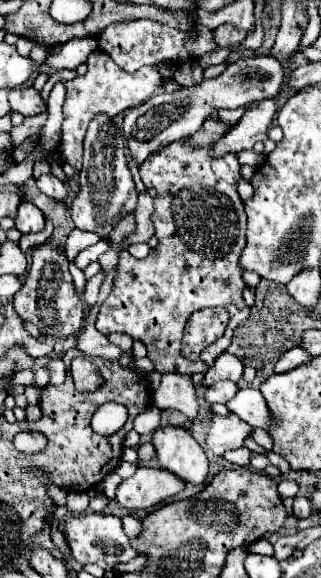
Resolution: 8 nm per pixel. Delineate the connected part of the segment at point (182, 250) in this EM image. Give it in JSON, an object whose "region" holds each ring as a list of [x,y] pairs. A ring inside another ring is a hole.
{"region":[[[176,141],[162,149],[160,153],[154,153],[140,165],[140,175],[146,187],[156,191],[154,197],[154,235],[158,239],[158,247],[150,251],[146,259],[136,259],[128,253],[120,255],[118,273],[114,279],[112,293],[102,303],[96,329],[102,335],[108,333],[128,333],[130,337],[138,337],[146,349],[148,359],[154,363],[154,369],[158,373],[204,373],[216,357],[226,351],[232,341],[234,329],[248,319],[250,307],[242,299],[242,269],[238,267],[238,259],[242,249],[246,247],[246,213],[242,207],[242,199],[238,197],[236,185],[240,179],[240,163],[236,155],[226,155],[220,159],[210,159],[208,155],[210,147],[206,149],[192,149],[190,145]],[[204,307],[224,307],[230,315],[228,327],[224,336],[208,346],[198,358],[198,361],[188,361],[180,353],[180,343],[184,335],[186,319]]]}

